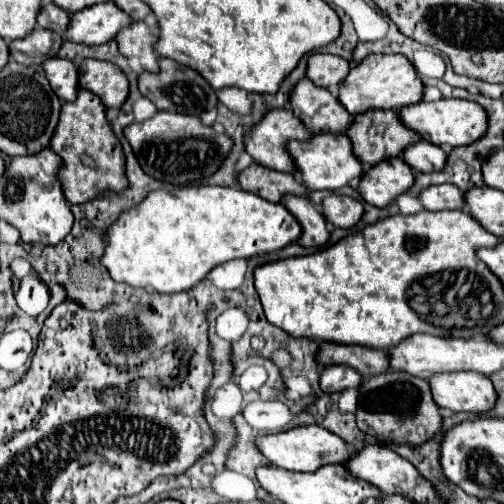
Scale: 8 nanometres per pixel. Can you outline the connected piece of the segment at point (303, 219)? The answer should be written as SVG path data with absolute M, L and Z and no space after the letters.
M285 194L281 200L283 206L295 216L295 220L301 226L301 234L297 244L307 246L307 248L317 248L323 246L329 240L329 228L325 224L325 218L315 206L305 198L305 196L295 196L295 194Z

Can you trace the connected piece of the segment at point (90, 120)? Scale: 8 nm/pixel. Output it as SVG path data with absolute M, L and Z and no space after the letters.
M79 88L77 98L73 102L63 104L61 118L49 148L63 160L57 172L57 178L61 182L63 194L69 204L81 204L81 202L93 200L105 188L113 188L115 192L121 192L123 188L127 188L127 178L123 176L121 142L113 134L105 118L105 106L95 94Z

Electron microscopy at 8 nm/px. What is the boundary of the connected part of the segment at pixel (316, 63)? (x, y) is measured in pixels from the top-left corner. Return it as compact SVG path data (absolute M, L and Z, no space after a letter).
M311 54L307 60L307 78L313 84L329 88L343 82L343 76L349 72L349 62L333 54Z

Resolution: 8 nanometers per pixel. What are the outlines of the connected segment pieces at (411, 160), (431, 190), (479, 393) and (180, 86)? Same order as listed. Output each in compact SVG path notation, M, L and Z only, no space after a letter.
M419 140L411 146L407 146L401 154L403 162L409 164L415 172L435 172L439 168L443 168L443 160L447 160L447 154L425 140Z
M439 184L429 186L419 194L419 202L425 210L461 210L463 204L463 192L455 188L453 184Z
M447 372L429 378L433 400L453 412L481 414L495 406L497 394L487 376L479 372Z
M159 58L159 72L153 74L153 72L141 72L139 74L139 92L149 98L151 102L155 102L157 110L167 110L167 112L181 112L181 114L193 114L197 116L199 112L203 110L211 110L217 106L217 94L215 90L207 84L207 80L187 68L187 66L181 66L177 64L175 60L169 60L169 58Z

